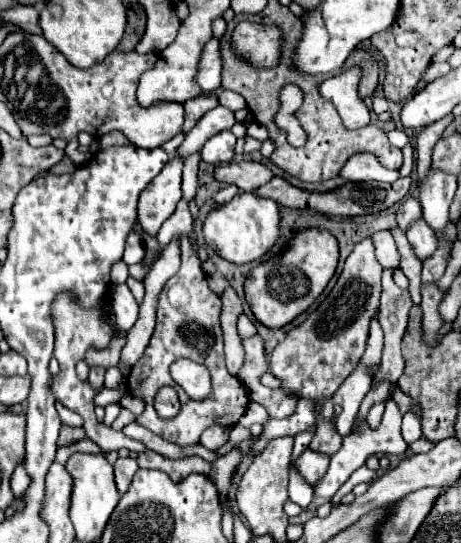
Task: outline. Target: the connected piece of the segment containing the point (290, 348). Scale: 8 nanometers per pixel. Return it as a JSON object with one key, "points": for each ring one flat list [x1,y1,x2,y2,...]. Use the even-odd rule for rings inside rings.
{"points":[[369,238,361,240,347,256,343,272,339,274,329,296,313,312,309,312,299,326,289,330,285,340,271,352,269,372,281,382,281,390,314,402,317,428,309,448,316,452,335,454,335,450,341,448,341,436,333,422,323,420,319,414,323,402,337,392,337,388,357,368,365,352,369,326,379,310,381,272,383,266,373,254,373,242]]}

